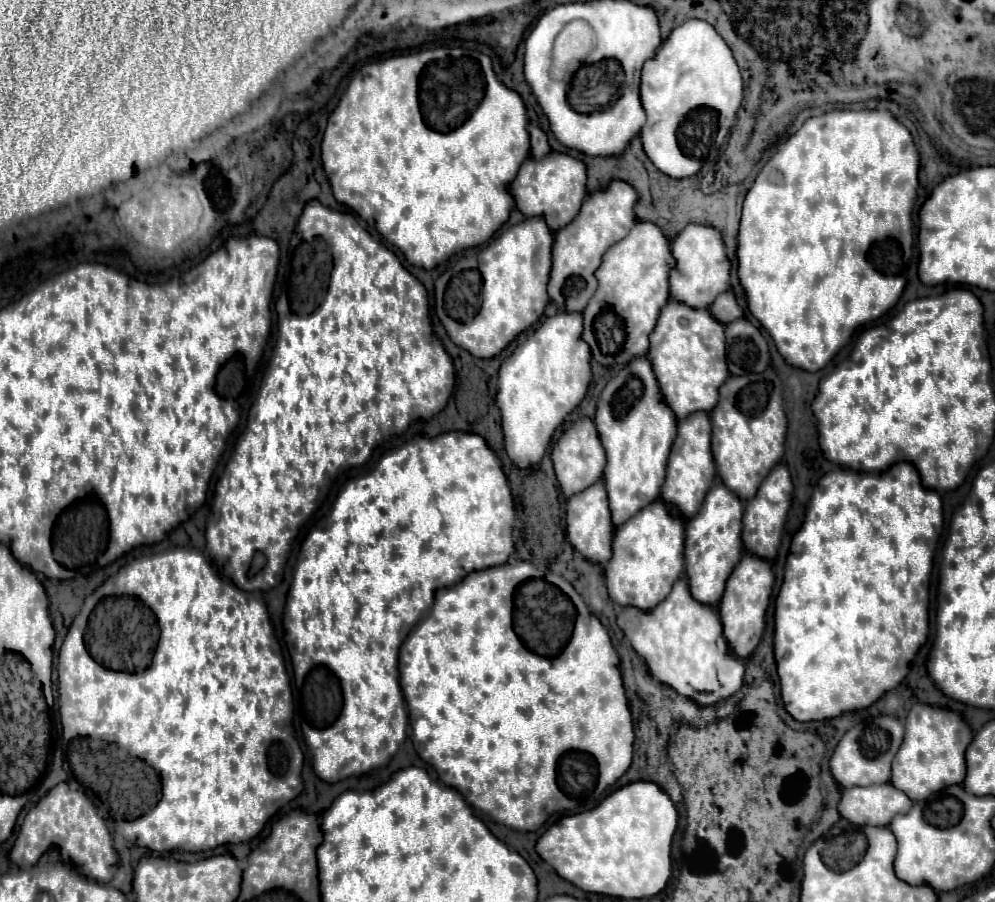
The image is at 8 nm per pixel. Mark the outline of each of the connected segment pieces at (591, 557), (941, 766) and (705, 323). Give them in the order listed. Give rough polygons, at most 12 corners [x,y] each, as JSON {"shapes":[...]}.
{"shapes":[[[602,481],[568,499],[566,537],[586,561],[612,555]],[[918,703],[890,783],[914,803],[966,777],[972,729]],[[668,301],[646,357],[676,419],[710,413],[724,325]]]}

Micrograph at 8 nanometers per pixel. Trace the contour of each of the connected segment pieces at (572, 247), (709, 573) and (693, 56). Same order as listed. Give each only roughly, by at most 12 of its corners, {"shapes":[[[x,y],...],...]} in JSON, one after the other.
{"shapes":[[[624,181],[586,195],[556,231],[548,295],[580,313],[596,269],[636,225]],[[722,483],[686,523],[686,579],[720,603],[744,553],[742,501]],[[682,23],[644,63],[644,153],[674,179],[718,157],[742,103],[730,47]]]}

